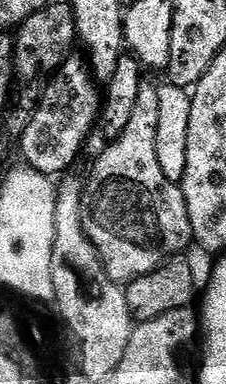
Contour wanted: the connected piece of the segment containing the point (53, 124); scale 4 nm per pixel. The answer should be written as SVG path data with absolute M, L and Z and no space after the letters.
M72 54L50 77L48 86L39 96L39 107L31 114L25 130L18 137L26 167L52 178L64 175L75 164L79 151L87 144L91 131L96 131L101 111L101 88L90 63L82 55Z

